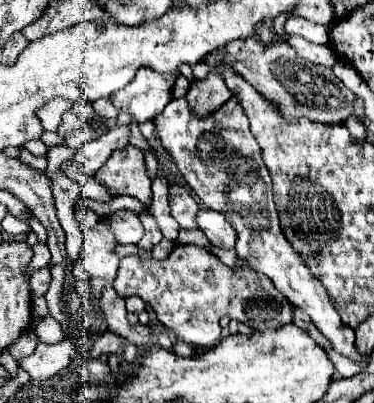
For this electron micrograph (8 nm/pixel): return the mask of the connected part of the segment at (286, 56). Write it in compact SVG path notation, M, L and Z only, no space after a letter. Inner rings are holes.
M237 40L229 42L225 50L215 50L213 54L209 54L205 62L211 66L215 66L217 62L229 62L243 78L247 78L253 84L253 88L267 102L277 106L277 112L285 120L295 120L303 116L321 124L343 124L345 118L353 114L357 96L347 86L343 86L331 70L325 70L325 66L315 66L299 58L287 42L273 42L265 48L253 40L253 68L247 68L249 58L249 48L245 48L243 40Z

